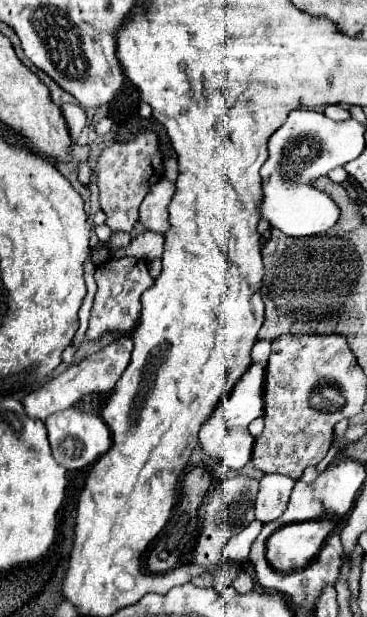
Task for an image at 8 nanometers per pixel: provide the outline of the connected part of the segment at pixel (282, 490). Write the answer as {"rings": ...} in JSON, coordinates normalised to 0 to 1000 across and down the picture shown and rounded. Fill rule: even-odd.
{"rings":[[[728,768],[711,775],[706,804],[695,814],[695,833],[711,846],[738,846],[777,830],[787,817],[793,794],[804,788],[804,775],[771,768]]]}

